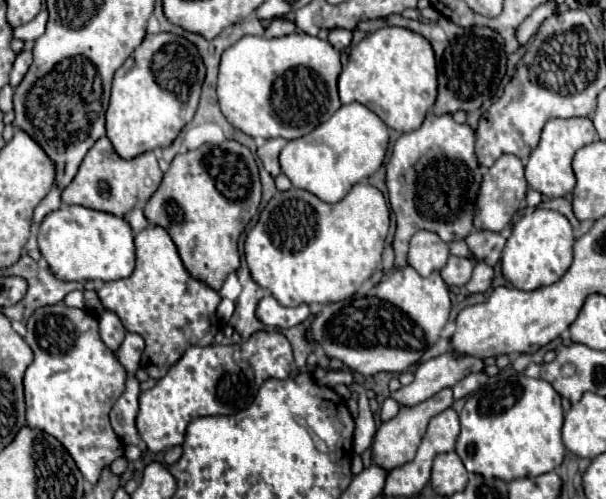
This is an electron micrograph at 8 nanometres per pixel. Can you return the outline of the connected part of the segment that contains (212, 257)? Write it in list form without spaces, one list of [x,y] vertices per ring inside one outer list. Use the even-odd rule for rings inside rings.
[[[225,139],[219,145],[201,145],[195,151],[177,155],[171,161],[171,167],[167,169],[163,183],[147,201],[145,217],[149,219],[149,223],[159,225],[169,233],[189,275],[197,281],[207,283],[211,289],[219,291],[227,275],[239,269],[237,241],[243,229],[247,227],[249,219],[257,215],[259,203],[261,203],[261,181],[251,151],[237,141]]]

